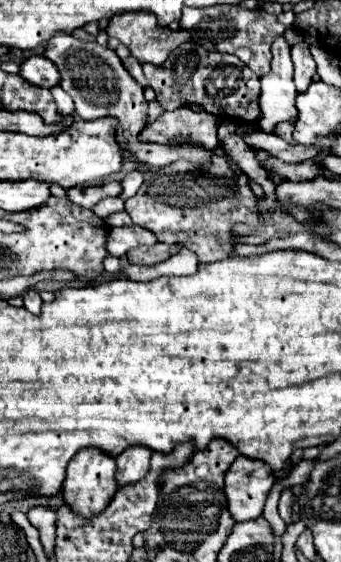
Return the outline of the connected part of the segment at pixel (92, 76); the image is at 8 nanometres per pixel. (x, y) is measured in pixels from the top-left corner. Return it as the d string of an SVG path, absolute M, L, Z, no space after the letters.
M57 33L45 47L45 57L49 57L59 73L61 87L71 95L75 103L75 115L81 119L99 119L99 117L117 117L117 141L125 149L125 153L135 155L137 161L147 163L151 167L165 167L175 161L193 161L195 165L205 165L215 157L215 151L201 149L201 145L157 145L139 141L139 133L147 124L148 102L143 97L143 87L125 71L121 59L109 47L97 45L95 41L79 41L73 35Z

